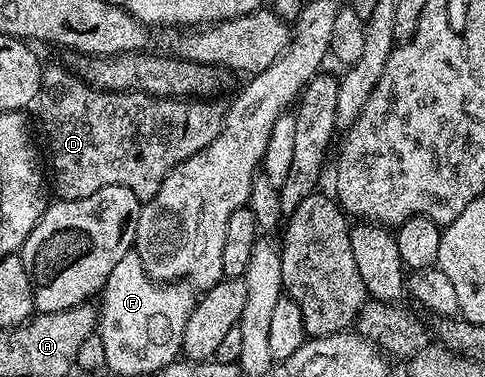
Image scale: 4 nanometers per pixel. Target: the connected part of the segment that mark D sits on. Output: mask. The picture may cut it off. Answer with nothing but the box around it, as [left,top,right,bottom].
[37,63,225,201]

